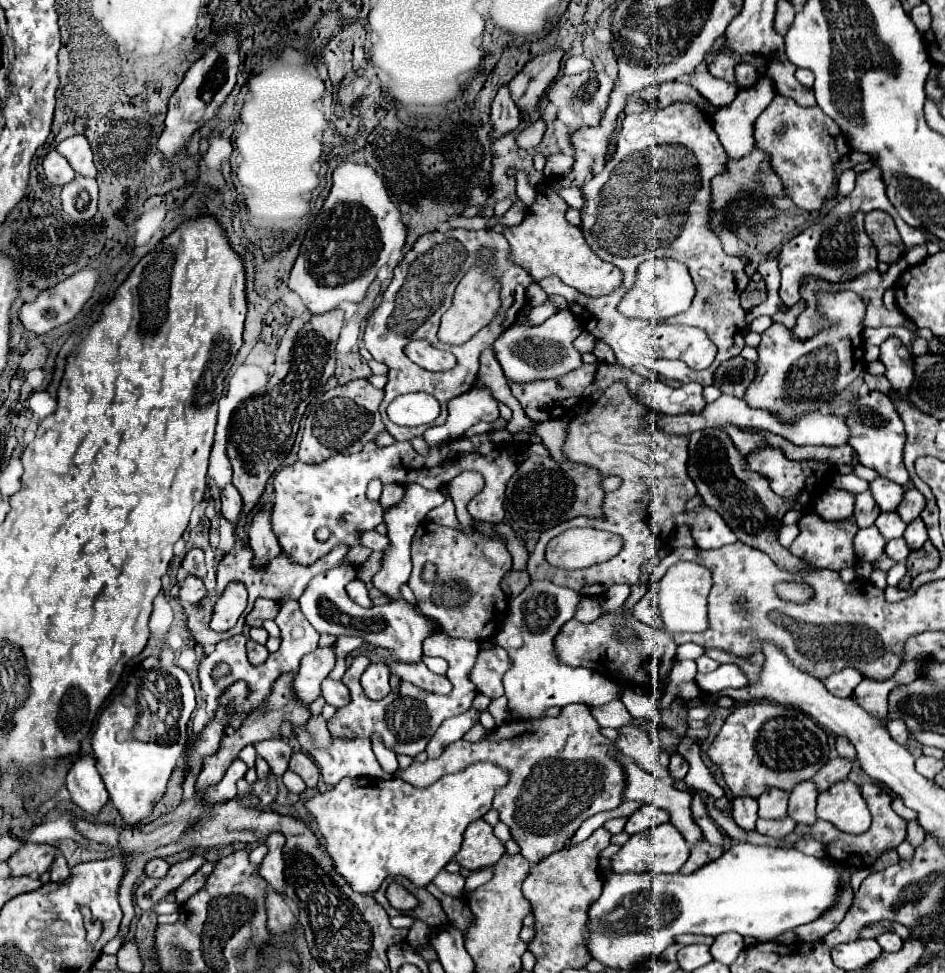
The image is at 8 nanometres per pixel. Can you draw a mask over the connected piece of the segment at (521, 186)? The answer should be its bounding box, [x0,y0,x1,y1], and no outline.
[517,171,537,207]

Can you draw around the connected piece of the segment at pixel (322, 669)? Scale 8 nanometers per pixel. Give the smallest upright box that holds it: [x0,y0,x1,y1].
[293,647,335,705]

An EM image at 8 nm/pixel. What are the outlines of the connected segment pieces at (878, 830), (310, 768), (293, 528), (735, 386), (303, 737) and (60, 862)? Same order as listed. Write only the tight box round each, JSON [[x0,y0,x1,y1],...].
[[795,781,907,867],[289,753,319,787],[271,417,549,565],[713,357,755,397],[295,727,385,785],[51,853,71,883]]

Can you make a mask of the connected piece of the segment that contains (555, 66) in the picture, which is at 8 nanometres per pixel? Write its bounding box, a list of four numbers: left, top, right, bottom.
[509,49,563,119]

